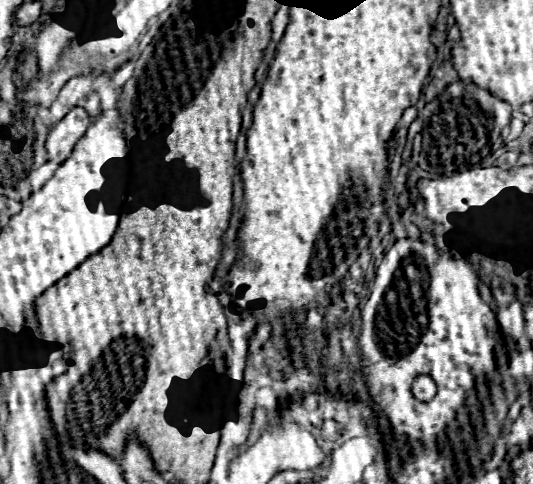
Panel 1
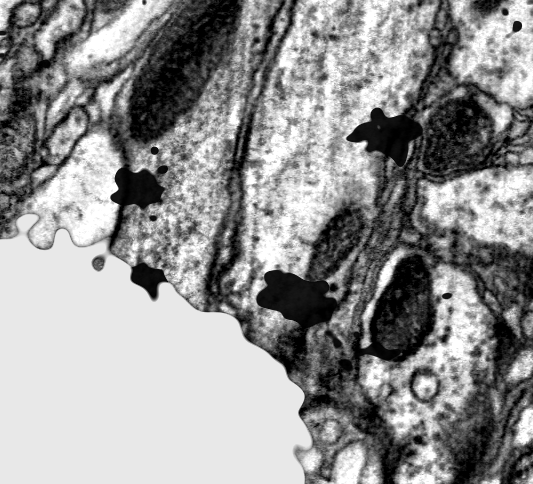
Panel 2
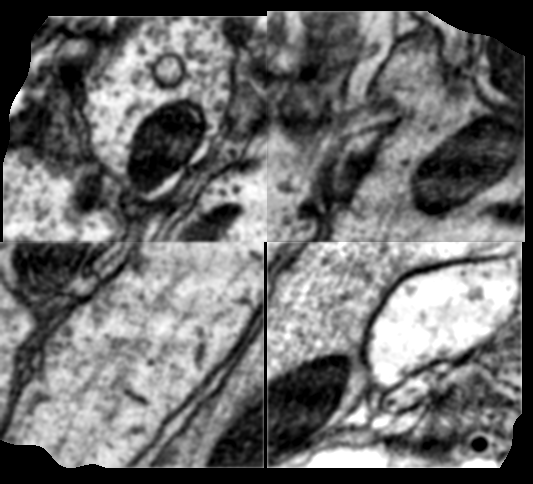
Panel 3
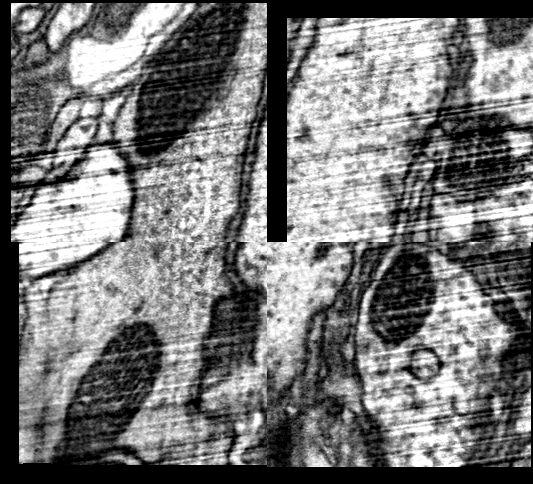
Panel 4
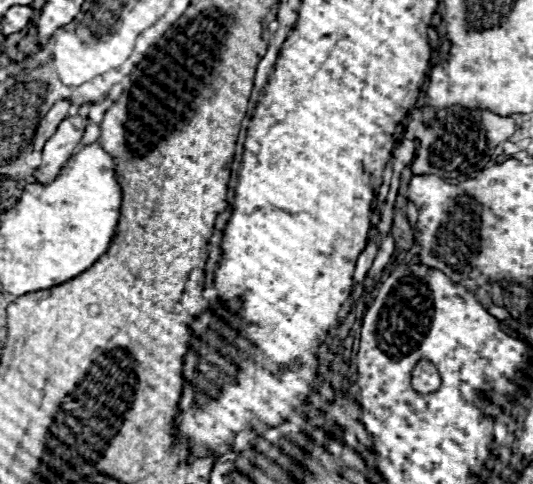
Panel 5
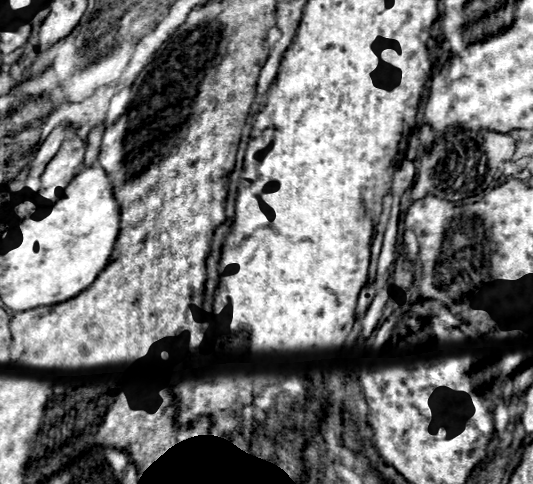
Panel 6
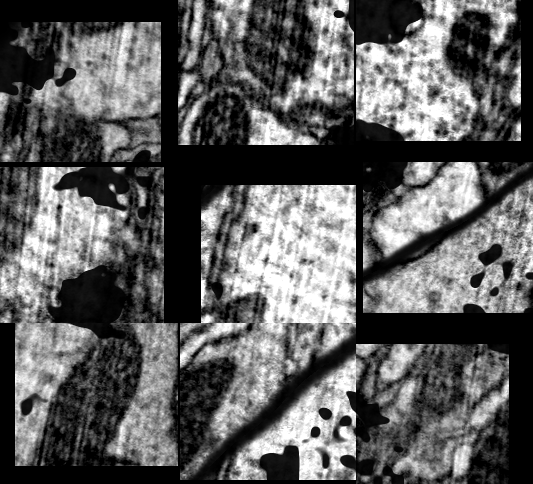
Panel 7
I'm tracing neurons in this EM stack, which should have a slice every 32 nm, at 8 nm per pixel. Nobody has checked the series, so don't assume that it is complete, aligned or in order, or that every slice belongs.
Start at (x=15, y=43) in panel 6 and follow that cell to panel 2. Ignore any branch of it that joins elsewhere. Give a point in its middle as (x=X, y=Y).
(x=26, y=14)

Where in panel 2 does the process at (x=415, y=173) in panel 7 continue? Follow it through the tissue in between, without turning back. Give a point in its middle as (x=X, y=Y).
(x=65, y=136)

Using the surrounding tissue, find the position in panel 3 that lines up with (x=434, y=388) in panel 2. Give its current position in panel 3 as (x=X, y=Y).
(x=162, y=63)

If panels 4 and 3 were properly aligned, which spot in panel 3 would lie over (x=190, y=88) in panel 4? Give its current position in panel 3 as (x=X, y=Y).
(x=282, y=403)

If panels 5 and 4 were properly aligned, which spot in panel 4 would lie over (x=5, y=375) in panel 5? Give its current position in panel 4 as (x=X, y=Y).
(x=23, y=356)

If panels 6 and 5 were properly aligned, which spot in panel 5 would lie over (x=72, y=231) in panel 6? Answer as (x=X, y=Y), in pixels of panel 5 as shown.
(x=72, y=211)

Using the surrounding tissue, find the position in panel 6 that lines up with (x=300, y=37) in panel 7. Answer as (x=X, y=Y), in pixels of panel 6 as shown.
(x=490, y=255)

